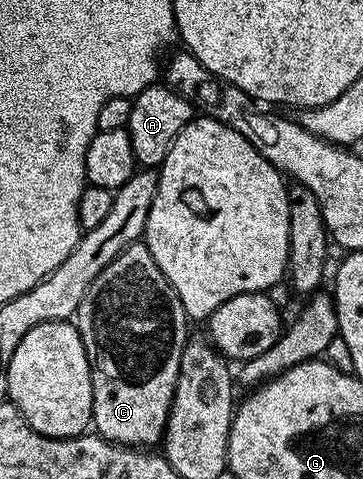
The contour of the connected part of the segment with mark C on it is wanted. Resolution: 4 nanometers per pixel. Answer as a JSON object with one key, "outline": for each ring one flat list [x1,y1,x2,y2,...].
{"outline":[[147,244,126,246,94,278,74,317,92,371,92,424,106,440,141,450,159,445,170,414,190,321]]}

